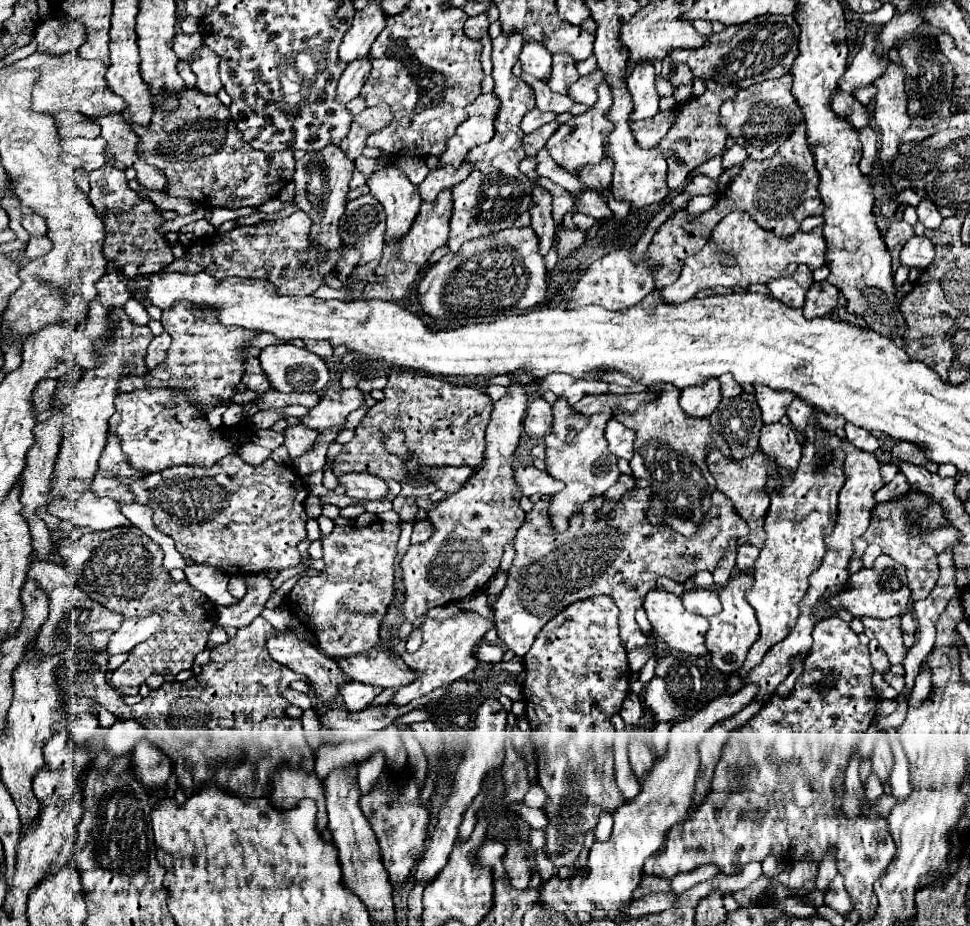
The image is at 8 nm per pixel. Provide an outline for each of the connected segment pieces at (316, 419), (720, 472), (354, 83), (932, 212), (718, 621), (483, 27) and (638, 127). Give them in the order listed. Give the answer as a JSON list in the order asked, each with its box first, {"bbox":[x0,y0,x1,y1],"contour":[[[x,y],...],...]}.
[{"bbox":[299,381,363,431],"contour":[[[339,381],[331,383],[321,399],[321,403],[311,409],[307,415],[299,417],[299,421],[315,431],[337,429],[345,423],[347,415],[353,409],[363,405],[363,393],[359,389],[343,389]]]},{"bbox":[707,449,775,547],"contour":[[[713,449],[707,457],[707,467],[711,475],[717,481],[717,489],[723,491],[735,505],[737,513],[747,521],[751,533],[749,533],[749,543],[761,547],[765,541],[765,531],[763,531],[763,521],[765,521],[765,511],[769,509],[769,493],[767,493],[767,481],[771,475],[775,475],[775,463],[773,459],[765,457],[765,453],[757,451],[757,455],[749,455],[749,459],[731,459],[725,457],[719,449]]]},{"bbox":[337,55,371,103],"contour":[[[365,55],[365,59],[355,59],[353,63],[349,63],[339,79],[337,99],[341,103],[349,103],[353,97],[357,97],[361,93],[361,87],[365,85],[365,79],[369,77],[369,71],[371,71],[369,55]]]},{"bbox":[917,199,943,229],"contour":[[[929,199],[921,201],[921,205],[917,207],[917,215],[919,215],[919,221],[921,221],[925,227],[929,227],[929,229],[937,229],[937,227],[941,225],[941,221],[943,221],[941,213],[937,211],[937,207],[935,207]]]},{"bbox":[705,573,759,673],"contour":[[[741,573],[731,577],[719,595],[723,611],[715,617],[709,617],[709,631],[705,633],[705,645],[711,651],[711,663],[721,673],[739,671],[743,667],[747,651],[759,639],[759,623],[757,623],[755,611],[745,599],[745,591],[749,587],[751,587],[751,573]]]},{"bbox":[465,13,489,39],"contour":[[[479,13],[475,17],[469,17],[465,21],[465,35],[471,37],[471,39],[481,39],[487,35],[487,29],[489,29],[489,21],[487,21],[487,15],[485,13]]]},{"bbox":[631,103,683,147],"contour":[[[677,103],[675,107],[667,109],[667,111],[659,111],[653,119],[645,119],[645,121],[635,121],[631,125],[633,135],[637,139],[637,143],[641,147],[655,147],[669,131],[669,127],[675,123],[677,119],[677,109],[683,103]]]}]

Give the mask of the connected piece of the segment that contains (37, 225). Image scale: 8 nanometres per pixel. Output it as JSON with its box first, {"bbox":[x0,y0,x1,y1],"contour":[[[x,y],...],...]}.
{"bbox":[21,213,47,237],"contour":[[[27,213],[23,215],[23,221],[21,225],[27,229],[27,233],[31,237],[41,237],[41,235],[47,235],[47,223],[41,215],[35,215],[35,213]]]}

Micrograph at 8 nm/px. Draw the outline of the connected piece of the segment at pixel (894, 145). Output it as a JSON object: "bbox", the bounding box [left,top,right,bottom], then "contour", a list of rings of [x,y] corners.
{"bbox":[875,63,909,161],"contour":[[[889,63],[885,73],[875,79],[875,121],[881,131],[881,161],[889,161],[899,153],[899,137],[909,129],[907,93],[905,93],[905,69],[897,63]]]}

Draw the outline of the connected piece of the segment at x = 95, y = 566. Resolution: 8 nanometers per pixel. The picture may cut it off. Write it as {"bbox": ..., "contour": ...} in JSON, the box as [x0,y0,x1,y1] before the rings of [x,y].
{"bbox":[61,527,217,695],"contour":[[[119,527],[119,529],[111,529],[111,531],[89,533],[77,541],[65,539],[61,543],[61,555],[65,559],[69,573],[77,581],[77,587],[81,587],[81,591],[85,591],[93,601],[101,603],[103,607],[109,607],[109,611],[111,609],[121,611],[121,615],[125,615],[125,617],[147,617],[149,613],[157,613],[163,617],[163,627],[155,635],[151,635],[147,641],[139,643],[129,653],[127,661],[111,673],[109,683],[121,695],[137,695],[139,687],[153,673],[177,675],[179,671],[193,667],[195,655],[205,649],[209,633],[211,633],[213,625],[217,623],[217,607],[209,599],[203,601],[203,593],[193,589],[191,585],[175,585],[175,581],[171,579],[167,569],[161,565],[161,561],[163,561],[161,547],[157,543],[153,543],[143,531],[139,531],[137,527]]]}

